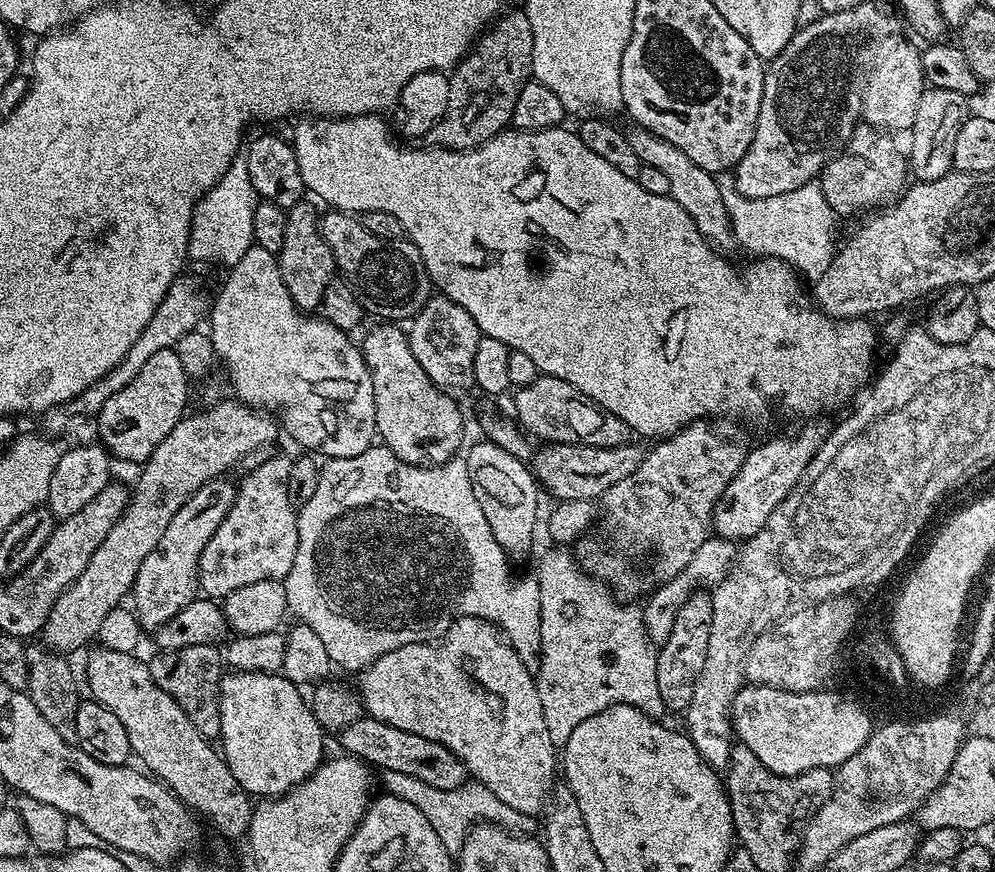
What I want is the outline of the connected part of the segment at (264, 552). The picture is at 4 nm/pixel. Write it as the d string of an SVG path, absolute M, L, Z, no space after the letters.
M274 454L262 466L258 466L252 472L243 477L244 481L236 488L236 497L226 514L222 518L222 526L214 530L214 538L206 542L206 550L202 550L202 558L198 566L198 588L205 597L225 598L244 586L253 585L254 582L262 582L263 579L283 581L290 574L294 566L294 554L298 550L298 526L296 518L297 509L290 502L286 482L290 478L290 466L293 457Z

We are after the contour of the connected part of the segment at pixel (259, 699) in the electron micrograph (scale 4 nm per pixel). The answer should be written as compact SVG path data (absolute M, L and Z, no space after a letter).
M229 671L227 674L221 675L220 678L220 734L218 737L219 743L224 743L222 747L222 755L224 761L228 764L228 768L234 774L234 778L238 778L238 782L244 789L256 798L275 798L277 796L283 796L284 793L296 787L296 785L307 780L317 768L320 767L322 761L325 759L326 753L324 753L324 739L326 739L326 733L323 728L320 727L320 723L316 721L316 715L312 713L311 703L306 699L297 685L291 684L283 674L273 674L270 672L240 672Z

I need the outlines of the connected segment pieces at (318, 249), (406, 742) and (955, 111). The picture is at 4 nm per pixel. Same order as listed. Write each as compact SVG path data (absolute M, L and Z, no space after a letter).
M301 202L287 209L286 213L285 237L282 238L282 248L278 255L280 273L284 275L284 285L296 307L316 310L320 308L326 286L337 275L338 269L330 254L330 246L326 246L320 233L318 212L308 202Z
M363 715L359 720L350 722L338 733L340 744L347 755L364 761L373 769L383 771L398 771L410 774L429 786L438 790L452 790L462 787L469 779L468 768L452 751L430 738L422 738L418 734L410 734L410 730L402 730L398 726L390 726L381 720L375 720L370 715Z
M925 87L922 98L918 98L918 114L914 114L910 129L912 149L906 152L911 175L917 181L934 182L953 171L954 141L958 138L958 130L962 130L964 121L970 115L968 104L969 97L954 94L954 90Z

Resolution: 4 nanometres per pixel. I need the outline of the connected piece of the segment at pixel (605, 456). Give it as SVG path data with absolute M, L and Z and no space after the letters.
M629 442L613 448L599 448L585 444L550 444L537 447L530 457L530 467L537 485L553 496L553 501L591 500L599 501L614 482L622 482L626 474L634 474L642 459L641 449Z

